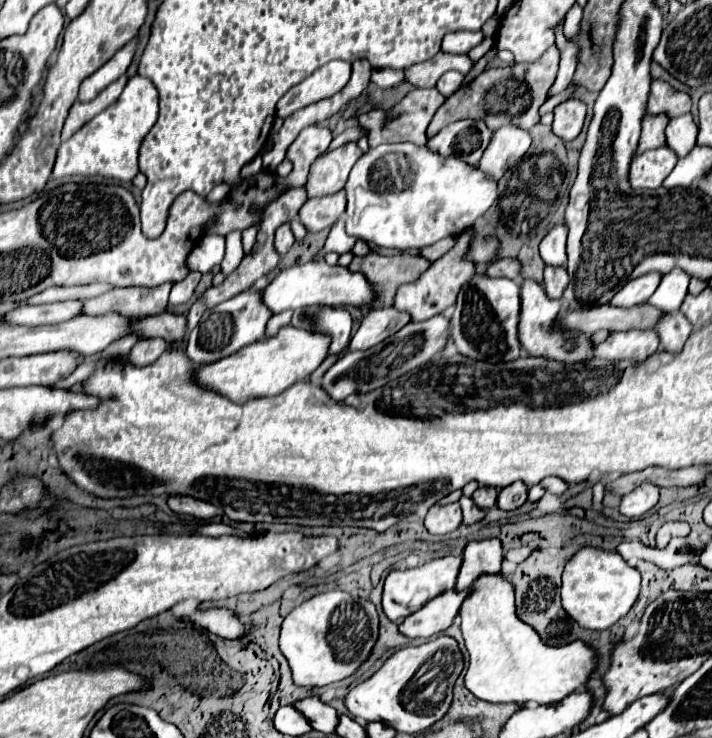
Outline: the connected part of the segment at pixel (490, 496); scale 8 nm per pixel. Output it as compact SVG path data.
M482 486L482 488L478 488L478 490L472 494L472 500L476 502L476 506L478 506L478 508L484 508L484 510L492 508L492 506L496 504L496 498L498 498L498 490L488 488L488 486Z

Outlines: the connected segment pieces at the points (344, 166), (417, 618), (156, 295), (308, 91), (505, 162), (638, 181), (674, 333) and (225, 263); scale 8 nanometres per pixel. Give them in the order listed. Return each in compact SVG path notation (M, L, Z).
M350 142L316 158L306 184L308 198L328 196L342 190L348 180L350 168L358 162L358 156L362 156L362 150L354 142Z
M450 590L450 592L444 592L442 596L436 596L434 600L430 600L430 604L414 612L414 616L408 616L400 624L400 632L408 638L430 638L434 634L444 632L446 628L450 628L454 616L458 614L468 594L470 590L464 590L464 592Z
M162 284L158 288L114 288L106 294L82 302L82 314L102 314L102 312L122 312L126 316L156 316L168 306L168 294L172 284Z
M350 62L324 64L322 68L312 72L306 80L302 80L302 84L296 84L282 96L282 100L278 102L278 108L276 108L276 116L278 118L290 116L296 110L300 110L312 102L334 96L348 84L350 74L352 74Z
M502 126L492 134L492 140L480 160L480 170L490 178L500 180L502 174L512 168L530 148L530 134L518 126Z
M662 146L658 150L648 150L638 154L630 166L632 188L660 188L664 178L674 170L678 156L672 148Z
M682 312L662 314L656 324L656 334L660 338L660 348L666 352L680 352L692 332L692 324L682 316Z
M232 231L226 236L225 255L222 260L222 272L230 274L232 270L236 270L238 262L241 262L245 256L242 247L241 232Z

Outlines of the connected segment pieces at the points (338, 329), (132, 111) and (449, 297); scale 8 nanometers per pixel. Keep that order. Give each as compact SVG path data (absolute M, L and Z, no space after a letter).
M300 308L292 314L292 324L298 328L318 330L332 336L330 344L330 356L340 356L348 344L350 344L350 330L352 330L352 318L342 308Z
M142 76L130 78L124 92L120 94L120 98L112 106L108 106L104 112L100 112L96 118L92 118L88 124L84 124L80 128L80 132L74 134L70 140L62 142L62 146L58 150L56 164L54 164L52 178L100 174L104 178L130 182L138 174L138 150L140 150L140 144L142 144L144 136L150 132L150 128L156 124L156 120L158 120L158 90L154 88L154 84L148 78L142 78Z
M474 232L472 234L462 234L458 236L454 248L444 254L440 260L432 262L432 266L412 284L404 284L398 288L396 292L396 300L394 300L394 308L396 310L406 310L412 320L428 320L440 312L444 312L448 306L452 306L456 302L456 296L458 292L462 290L462 286L470 280L470 276L474 276L476 272L476 266L472 260L466 260L466 252L470 248L470 242L474 238Z

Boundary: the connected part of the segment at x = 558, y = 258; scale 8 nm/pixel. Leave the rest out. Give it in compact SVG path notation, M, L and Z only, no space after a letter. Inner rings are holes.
M560 220L544 236L544 240L540 244L540 256L546 264L552 264L552 266L566 264L566 236L568 236L568 228L566 228L564 220Z

